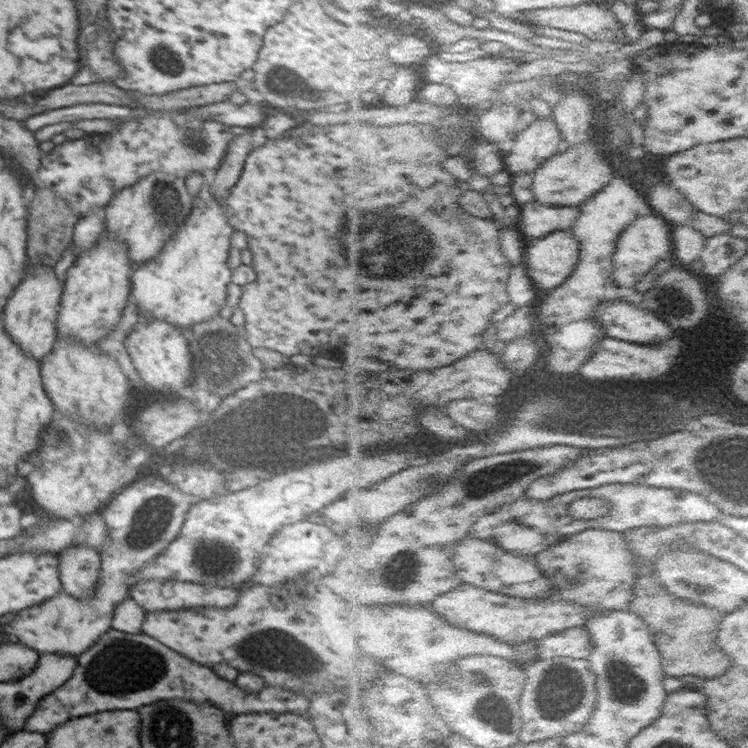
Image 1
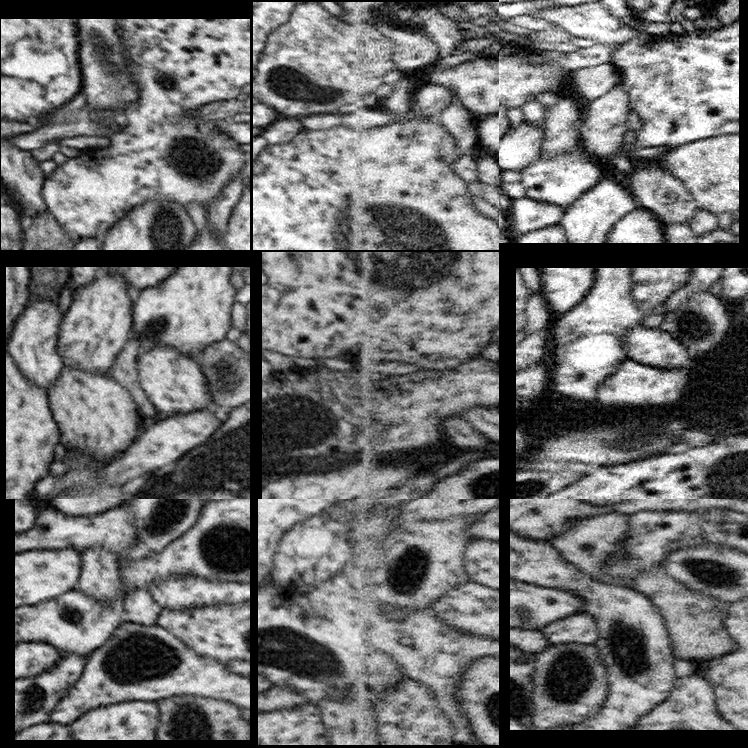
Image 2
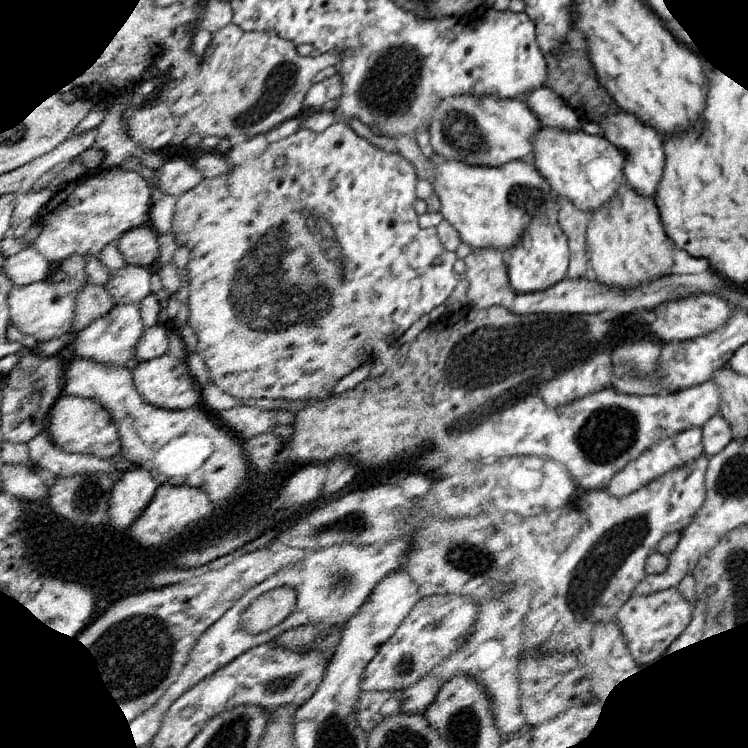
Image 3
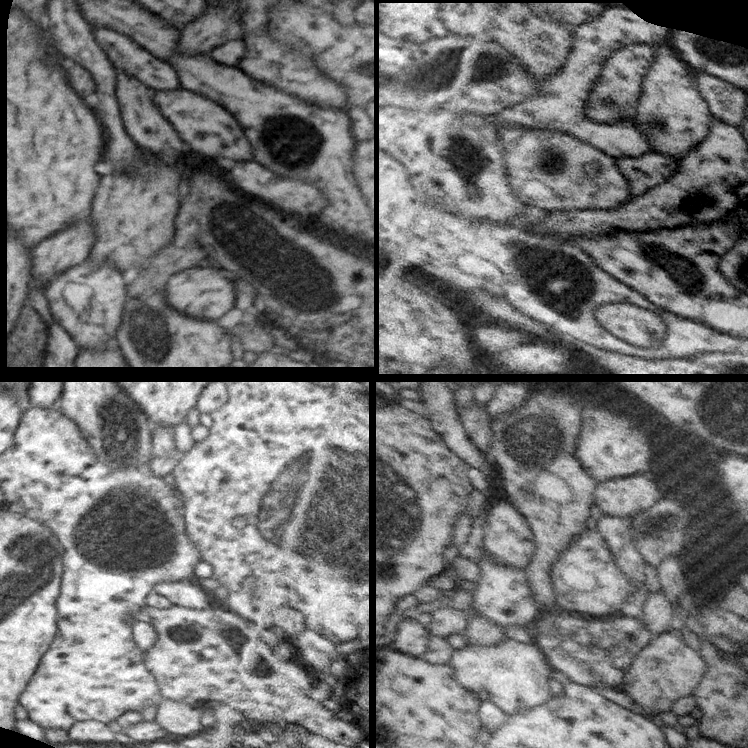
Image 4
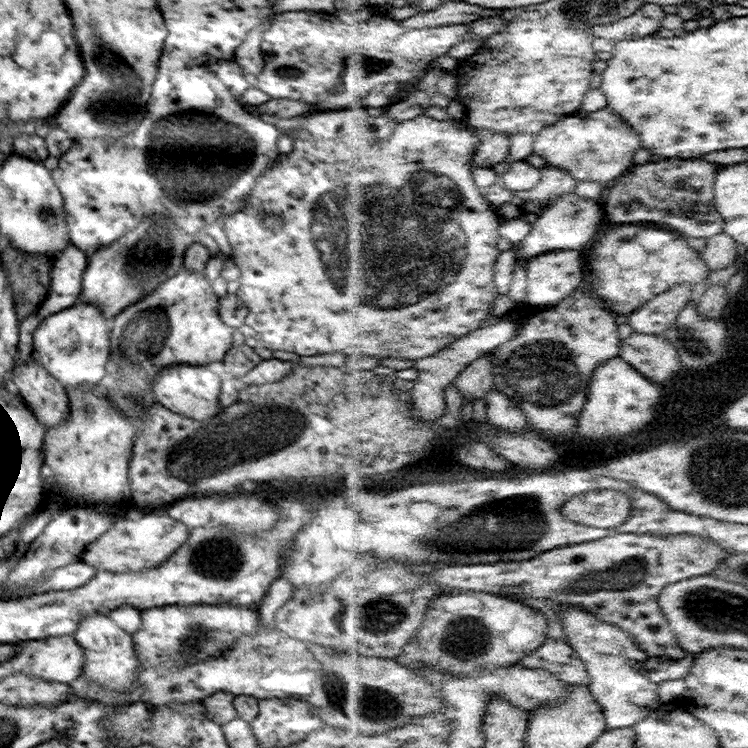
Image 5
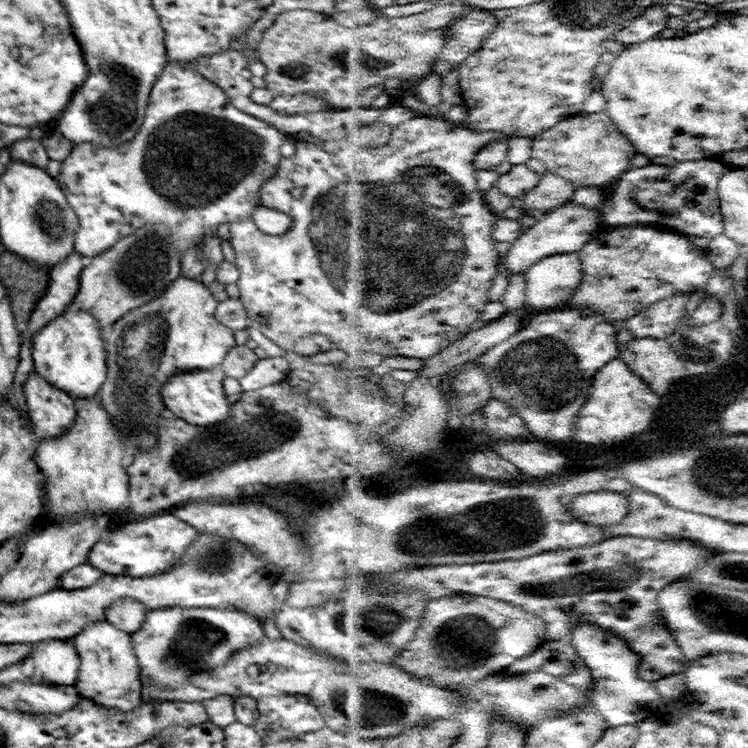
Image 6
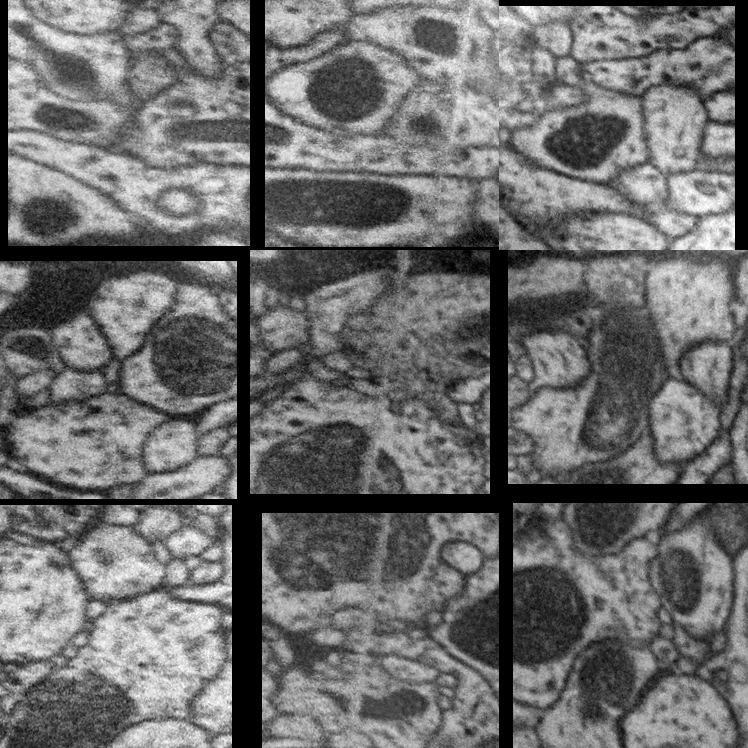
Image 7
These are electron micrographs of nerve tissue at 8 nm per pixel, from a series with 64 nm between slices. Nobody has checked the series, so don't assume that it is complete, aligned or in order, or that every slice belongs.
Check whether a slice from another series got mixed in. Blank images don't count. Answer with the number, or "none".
none

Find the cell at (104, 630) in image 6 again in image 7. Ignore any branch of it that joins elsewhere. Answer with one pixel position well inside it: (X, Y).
(674, 117)

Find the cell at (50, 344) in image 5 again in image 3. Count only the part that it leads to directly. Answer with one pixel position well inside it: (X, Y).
(589, 170)

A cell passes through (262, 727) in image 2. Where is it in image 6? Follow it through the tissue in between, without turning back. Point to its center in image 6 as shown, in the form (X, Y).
(280, 717)

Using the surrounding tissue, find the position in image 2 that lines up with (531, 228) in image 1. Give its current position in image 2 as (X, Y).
(521, 221)

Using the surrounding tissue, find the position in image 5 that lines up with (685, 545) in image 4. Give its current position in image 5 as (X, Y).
(721, 323)

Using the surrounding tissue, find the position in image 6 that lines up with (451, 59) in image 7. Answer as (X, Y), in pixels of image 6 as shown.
(364, 692)

